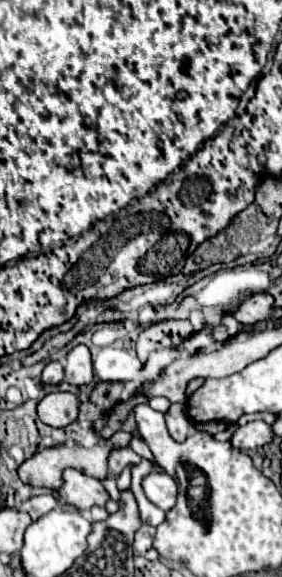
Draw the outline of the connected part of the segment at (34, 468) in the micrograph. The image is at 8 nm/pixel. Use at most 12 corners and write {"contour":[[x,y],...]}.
{"contour":[[114,433],[104,445],[56,447],[24,461],[18,475],[32,487],[60,489],[72,467],[108,477],[108,455],[136,433]]}

